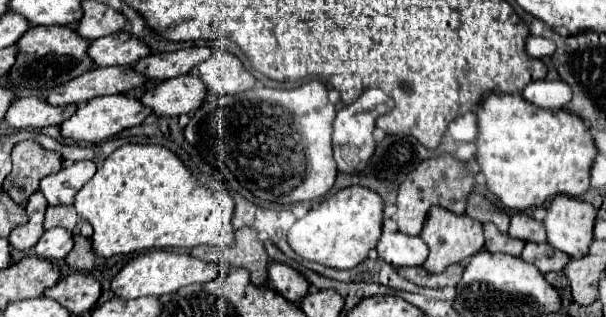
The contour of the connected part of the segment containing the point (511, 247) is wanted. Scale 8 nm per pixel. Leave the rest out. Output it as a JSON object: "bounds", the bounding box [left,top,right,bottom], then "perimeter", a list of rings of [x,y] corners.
{"bounds":[483,224,525,256],"perimeter":[[[483,224],[483,232],[485,232],[485,250],[487,252],[501,252],[501,254],[511,254],[511,256],[519,256],[525,242],[523,240],[513,240],[507,234],[501,234],[497,230],[495,224]]]}

